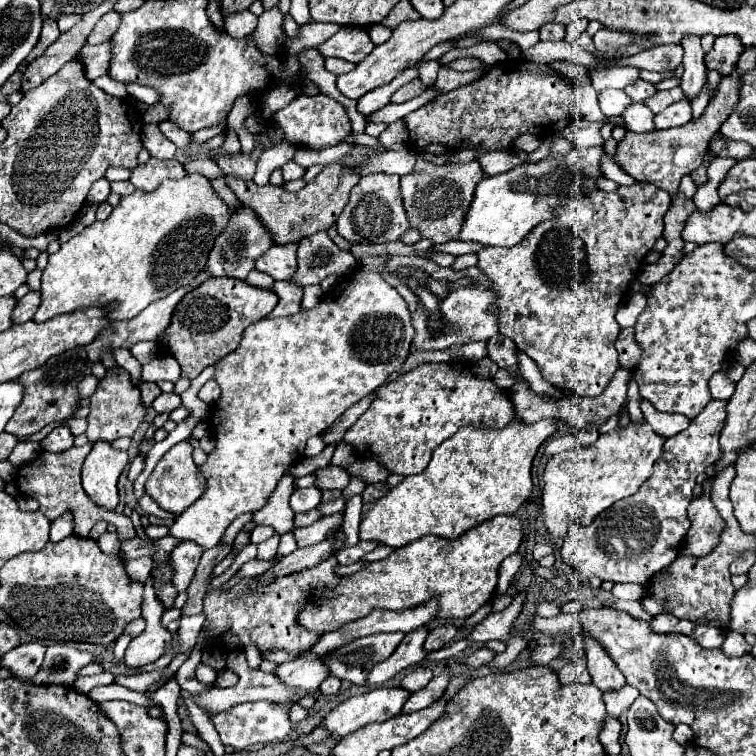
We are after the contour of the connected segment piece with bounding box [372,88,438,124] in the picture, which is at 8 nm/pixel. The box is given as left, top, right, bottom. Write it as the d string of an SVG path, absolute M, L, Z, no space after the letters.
M428 88L424 94L404 102L404 104L386 104L382 110L378 110L376 114L372 114L372 122L384 122L384 124L392 124L398 118L404 118L406 114L410 114L412 110L424 106L426 102L430 102L434 96L438 96L438 92L434 88Z

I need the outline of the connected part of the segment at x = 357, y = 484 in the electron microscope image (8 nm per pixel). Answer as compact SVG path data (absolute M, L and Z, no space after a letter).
M352 478L350 486L348 486L348 488L342 492L342 498L344 498L344 500L350 500L352 496L362 494L362 492L364 492L364 488L366 488L366 484L364 484L364 482L360 482L358 478Z

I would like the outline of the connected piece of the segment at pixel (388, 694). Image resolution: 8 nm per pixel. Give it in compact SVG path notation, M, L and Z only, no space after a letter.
M380 686L366 694L352 696L334 708L326 718L324 726L328 732L336 736L346 736L350 732L360 730L366 724L386 722L398 714L402 714L404 702L412 696L412 692L398 686Z

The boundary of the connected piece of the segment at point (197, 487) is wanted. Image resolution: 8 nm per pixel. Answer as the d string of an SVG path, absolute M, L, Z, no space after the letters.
M184 440L184 442L176 444L176 446L172 446L170 452L166 452L166 454L160 458L160 462L158 462L156 468L154 468L154 472L148 476L144 488L146 488L146 494L150 494L150 496L156 500L156 504L158 504L162 510L170 512L170 514L180 514L180 512L184 512L196 498L200 498L200 494L202 494L204 488L206 488L206 482L204 482L204 478L200 476L196 464L194 464L194 460L192 460L192 446L190 446L188 440Z

